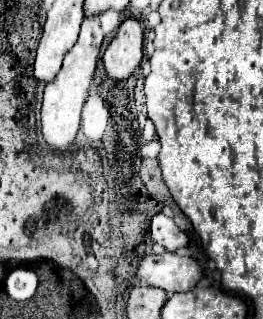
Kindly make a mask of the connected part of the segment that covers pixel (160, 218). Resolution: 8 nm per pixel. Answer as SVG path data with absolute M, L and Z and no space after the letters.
M156 213L152 217L150 235L152 235L152 241L162 245L166 251L176 251L176 249L188 245L188 235L184 231L180 231L178 225L164 213Z

